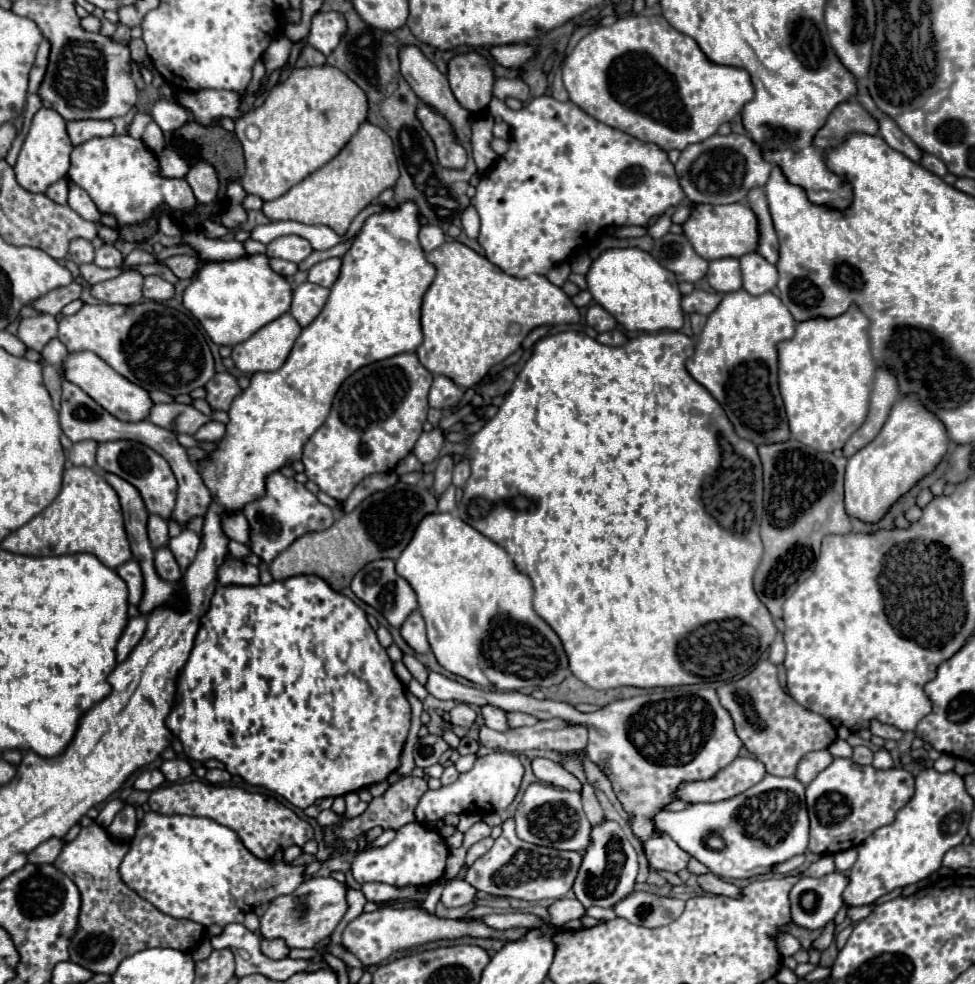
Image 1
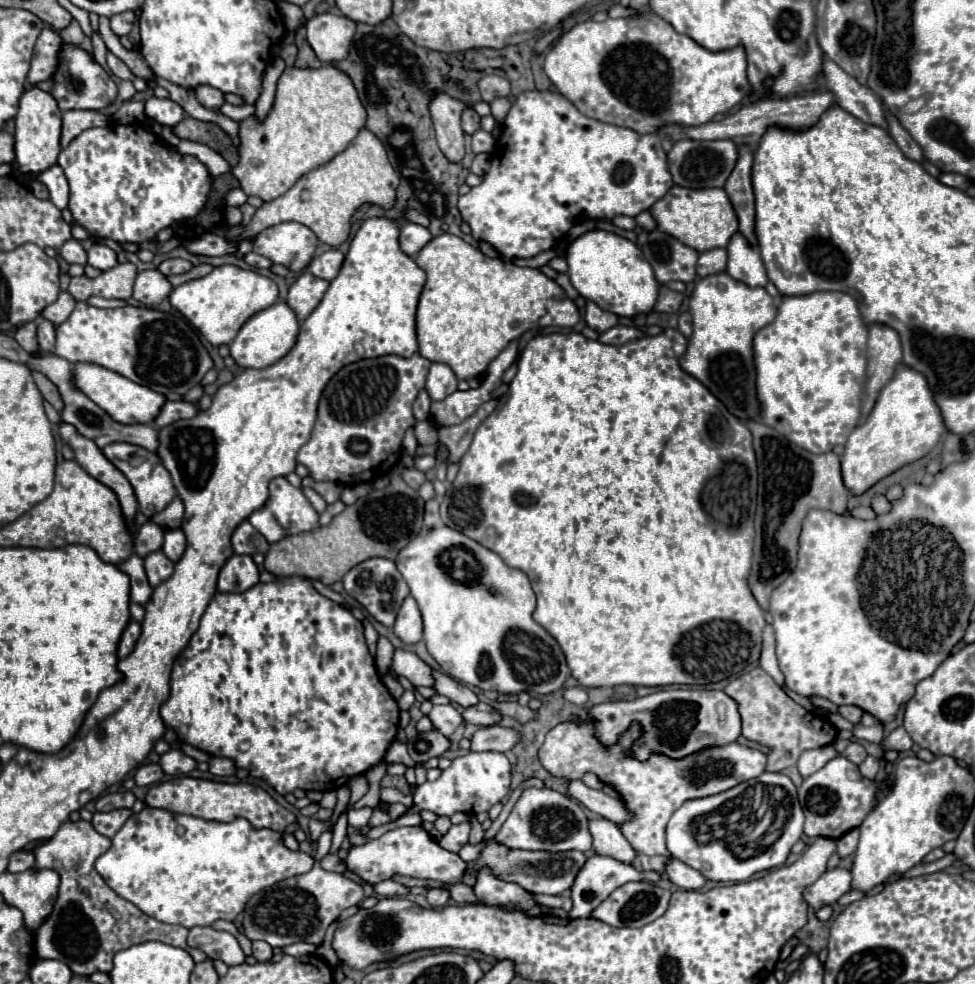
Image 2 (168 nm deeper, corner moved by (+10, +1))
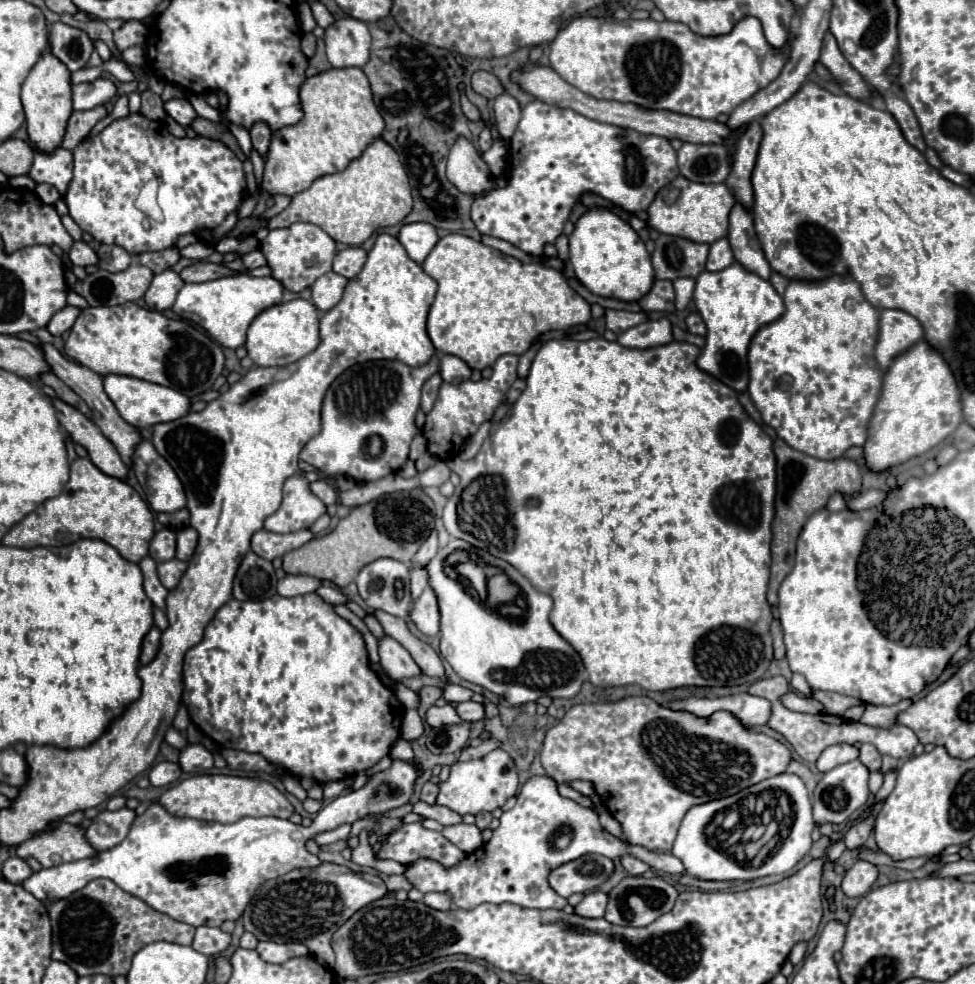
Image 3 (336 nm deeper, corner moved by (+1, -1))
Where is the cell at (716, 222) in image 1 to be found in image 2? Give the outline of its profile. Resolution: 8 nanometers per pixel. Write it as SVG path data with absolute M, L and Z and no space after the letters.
M672 186L670 192L650 208L650 214L662 232L678 238L696 252L726 248L730 238L738 232L738 218L724 188L706 188L702 192L694 192L690 188Z

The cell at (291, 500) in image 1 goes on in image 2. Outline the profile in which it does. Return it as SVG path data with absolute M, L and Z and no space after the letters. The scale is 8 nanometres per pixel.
M274 478L270 482L270 496L266 500L266 504L262 508L258 508L256 512L250 514L248 522L270 542L278 542L282 540L286 534L300 534L300 532L308 532L320 526L318 522L318 512L312 508L312 504L308 502L308 498L302 494L300 488L294 488L286 478Z

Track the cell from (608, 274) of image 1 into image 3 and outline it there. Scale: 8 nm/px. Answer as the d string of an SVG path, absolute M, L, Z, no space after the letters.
M593 206L577 222L569 234L569 260L577 280L597 296L619 298L625 302L637 302L655 280L651 270L651 258L645 244L629 222L621 220L607 208Z

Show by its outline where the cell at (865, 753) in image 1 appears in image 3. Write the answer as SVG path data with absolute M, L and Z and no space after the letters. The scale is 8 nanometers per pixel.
M861 744L859 750L861 750L859 760L861 760L871 772L881 770L881 754L879 754L879 750L877 750L875 746L871 746L871 744Z

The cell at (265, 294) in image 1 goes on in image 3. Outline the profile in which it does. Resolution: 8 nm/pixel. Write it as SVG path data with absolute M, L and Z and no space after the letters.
M237 274L201 284L185 284L175 298L173 312L205 328L221 346L235 350L245 344L245 334L253 318L265 308L279 304L281 294L283 294L283 286L271 276L255 278L249 274Z

